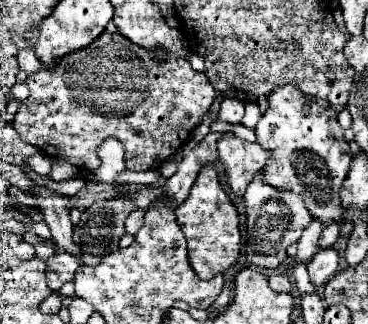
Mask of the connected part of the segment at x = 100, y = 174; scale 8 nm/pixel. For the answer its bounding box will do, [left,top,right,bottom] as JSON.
[82,137,126,182]

